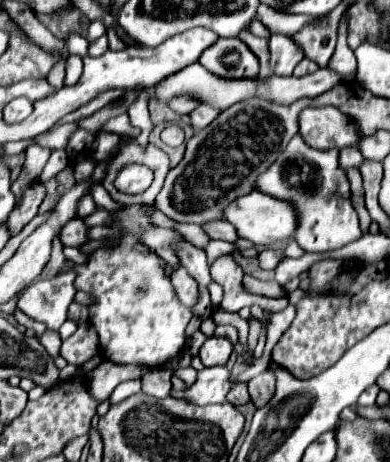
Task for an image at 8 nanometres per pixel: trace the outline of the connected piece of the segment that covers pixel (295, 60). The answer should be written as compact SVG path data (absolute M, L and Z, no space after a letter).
M272 35L268 39L270 47L270 71L274 75L292 75L294 67L304 59L302 49L286 35Z

